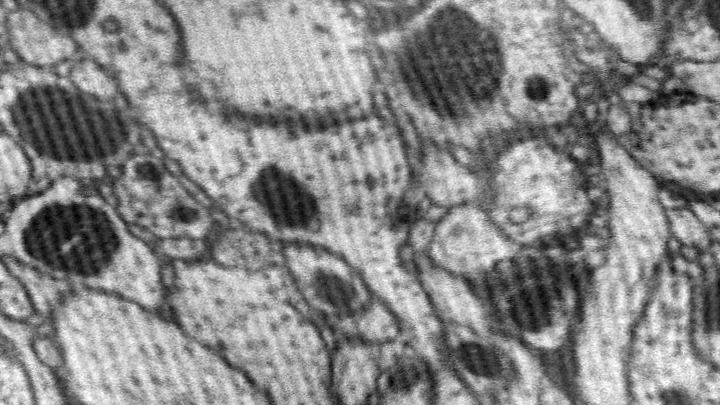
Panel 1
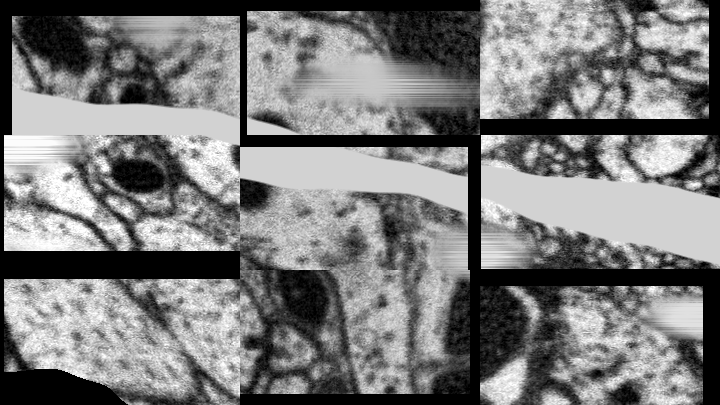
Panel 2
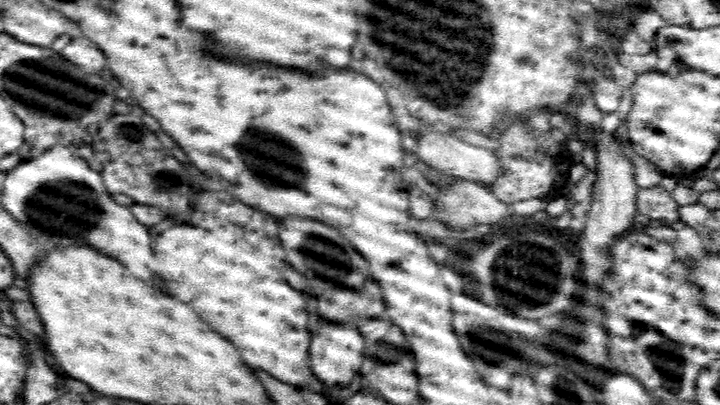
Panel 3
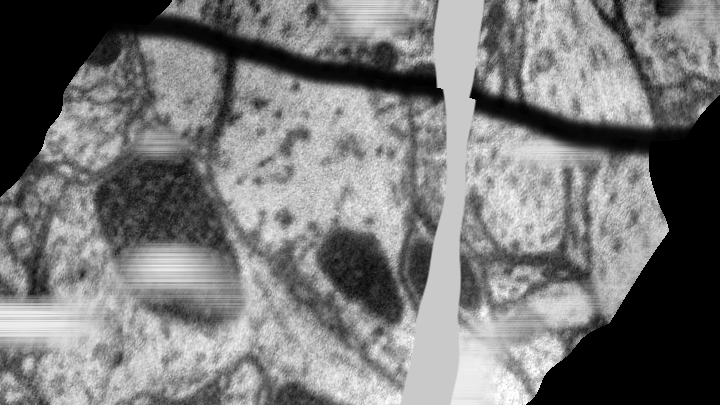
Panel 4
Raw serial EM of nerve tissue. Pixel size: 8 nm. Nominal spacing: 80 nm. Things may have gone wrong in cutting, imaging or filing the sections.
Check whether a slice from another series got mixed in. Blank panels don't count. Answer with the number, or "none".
none

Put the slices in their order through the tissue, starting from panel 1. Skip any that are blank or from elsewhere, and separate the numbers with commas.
1, 3, 2, 4

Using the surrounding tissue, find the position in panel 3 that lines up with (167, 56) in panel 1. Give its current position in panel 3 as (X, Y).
(157, 24)

